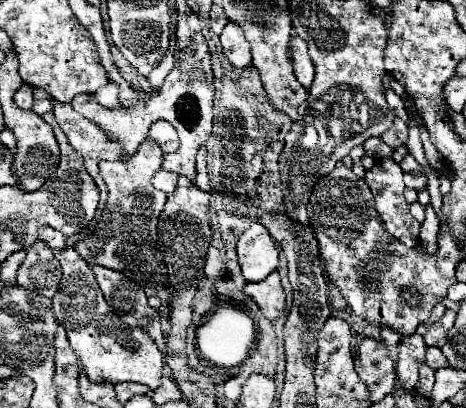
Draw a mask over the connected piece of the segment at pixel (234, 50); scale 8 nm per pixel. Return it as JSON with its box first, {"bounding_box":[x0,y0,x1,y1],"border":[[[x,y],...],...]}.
{"bounding_box":[220,22,252,68],"border":[[[228,22],[224,32],[220,34],[220,42],[222,42],[222,52],[224,56],[230,60],[232,66],[238,68],[246,68],[250,66],[252,58],[250,58],[250,44],[242,34],[242,28],[234,22]]]}

